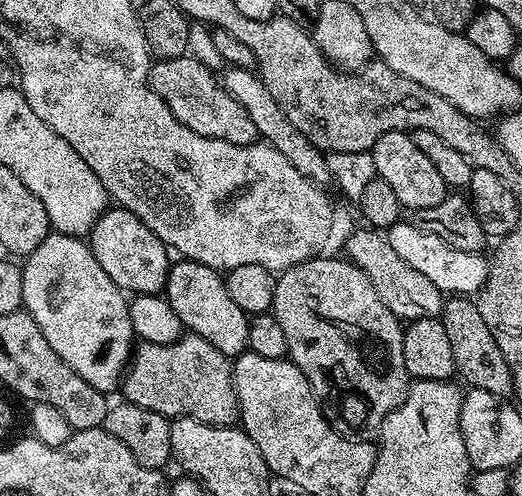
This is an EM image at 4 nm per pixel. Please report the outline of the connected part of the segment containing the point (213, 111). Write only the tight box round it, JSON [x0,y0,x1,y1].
[150,54,260,145]

